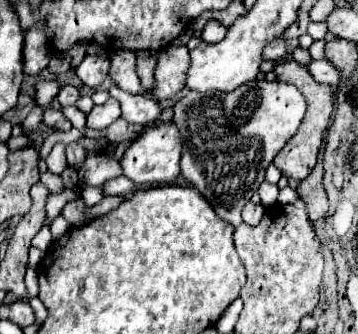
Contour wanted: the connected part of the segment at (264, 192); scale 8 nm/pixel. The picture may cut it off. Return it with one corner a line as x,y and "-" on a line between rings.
264,181
264,182
262,182
262,184
260,184
257,192
260,196
261,204
264,207
270,208
270,206
274,206
274,204
277,203
279,190
277,190
276,185
272,185
268,182

